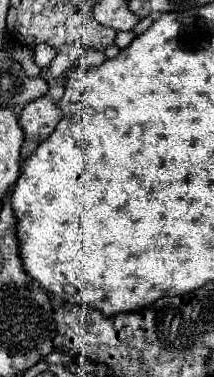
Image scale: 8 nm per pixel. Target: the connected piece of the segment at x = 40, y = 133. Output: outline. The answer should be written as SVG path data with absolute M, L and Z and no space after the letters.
M42 96L26 104L18 114L18 124L22 124L24 140L36 144L40 144L50 136L58 120L60 120L60 110L48 96Z

